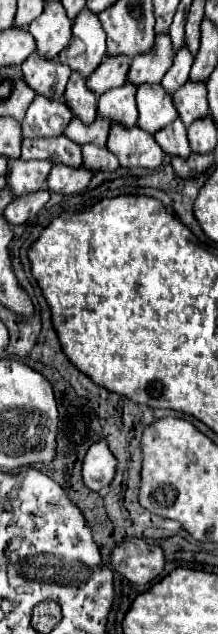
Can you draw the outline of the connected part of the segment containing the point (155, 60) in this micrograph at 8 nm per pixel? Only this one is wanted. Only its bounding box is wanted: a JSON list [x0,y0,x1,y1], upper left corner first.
[127,35,173,87]

